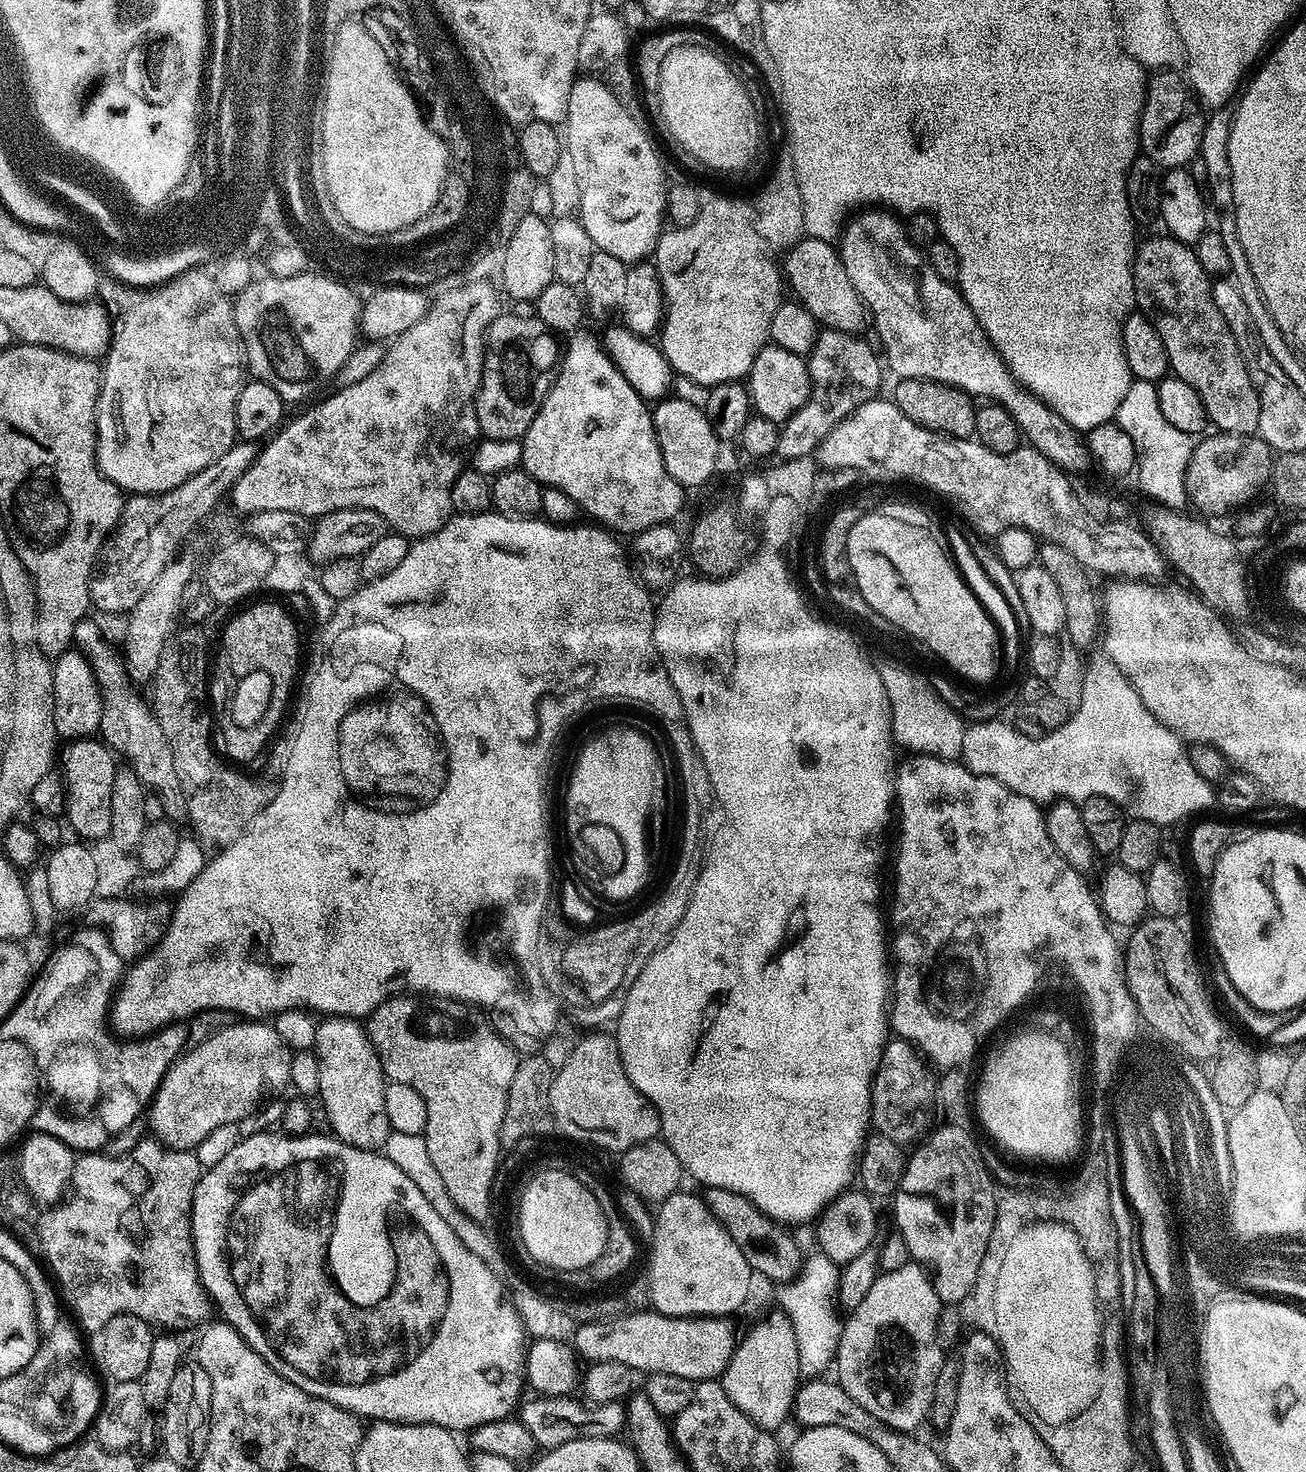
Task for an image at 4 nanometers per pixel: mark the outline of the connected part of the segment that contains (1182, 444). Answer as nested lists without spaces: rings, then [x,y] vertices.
[[[1133,379],[1130,390],[1122,398],[1122,406],[1118,406],[1114,423],[1122,426],[1126,434],[1130,434],[1130,442],[1134,442],[1136,466],[1134,476],[1140,479],[1140,488],[1149,496],[1149,501],[1160,506],[1179,509],[1185,503],[1184,475],[1194,447],[1193,437],[1182,434],[1171,422],[1166,422],[1162,409],[1158,407],[1158,390],[1150,380]]]

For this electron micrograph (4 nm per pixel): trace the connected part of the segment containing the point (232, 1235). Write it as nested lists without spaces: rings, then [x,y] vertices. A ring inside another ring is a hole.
[[[267,1130],[258,1132],[253,1137],[237,1139],[235,1141],[236,1145],[209,1172],[207,1169],[201,1175],[194,1190],[194,1198],[192,1199],[192,1241],[196,1251],[200,1281],[203,1282],[205,1290],[208,1291],[209,1301],[215,1307],[216,1304],[220,1307],[220,1312],[224,1315],[221,1317],[231,1328],[238,1330],[238,1334],[242,1339],[258,1354],[262,1354],[262,1358],[266,1358],[266,1362],[270,1362],[270,1366],[274,1366],[274,1370],[278,1370],[278,1374],[282,1374],[282,1378],[294,1382],[294,1386],[306,1390],[306,1394],[314,1394],[334,1406],[345,1408],[347,1412],[351,1412],[357,1418],[369,1416],[367,1418],[369,1421],[390,1424],[437,1424],[448,1429],[453,1434],[461,1434],[460,1432],[468,1434],[471,1433],[472,1429],[482,1426],[486,1422],[509,1419],[517,1411],[518,1405],[521,1403],[522,1395],[520,1396],[520,1391],[525,1391],[526,1388],[524,1374],[526,1333],[521,1313],[517,1311],[513,1301],[507,1295],[504,1297],[505,1285],[500,1277],[492,1273],[490,1266],[486,1266],[486,1262],[482,1262],[482,1258],[478,1258],[478,1254],[474,1254],[470,1250],[466,1250],[466,1246],[462,1246],[462,1238],[458,1238],[458,1234],[454,1234],[454,1230],[450,1230],[450,1226],[446,1226],[445,1220],[438,1215],[438,1210],[434,1210],[434,1206],[430,1206],[430,1202],[426,1202],[422,1190],[418,1190],[418,1186],[414,1186],[414,1182],[410,1182],[410,1178],[406,1178],[406,1174],[402,1174],[402,1170],[398,1170],[398,1166],[394,1166],[394,1162],[387,1160],[379,1151],[367,1152],[361,1148],[343,1144],[341,1140],[337,1140],[335,1135],[332,1134],[281,1134],[282,1136],[271,1136],[272,1134],[271,1131]],[[272,1168],[274,1168],[274,1178],[264,1180],[264,1172],[270,1172]],[[242,1184],[248,1190],[242,1192],[238,1196],[238,1202],[236,1202],[236,1188],[242,1186]]]

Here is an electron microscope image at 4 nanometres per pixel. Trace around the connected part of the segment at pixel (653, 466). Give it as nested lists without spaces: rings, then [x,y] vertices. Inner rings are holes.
[[[577,330],[567,337],[568,345],[563,345],[552,388],[522,437],[523,471],[529,472],[544,488],[557,488],[562,494],[570,494],[585,517],[593,516],[597,525],[616,534],[637,534],[648,527],[675,521],[684,504],[686,489],[670,478],[666,462],[662,462],[649,405],[622,378],[601,337],[584,331]]]

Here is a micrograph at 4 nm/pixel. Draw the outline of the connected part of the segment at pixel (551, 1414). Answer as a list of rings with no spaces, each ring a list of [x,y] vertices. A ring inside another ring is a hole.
[[[537,1395],[532,1399],[536,1400],[525,1399],[519,1405],[518,1419],[526,1426],[526,1430],[530,1430],[530,1434],[534,1434],[534,1442],[544,1450],[562,1446],[562,1442],[570,1442],[578,1438],[598,1438],[599,1436],[616,1438],[626,1428],[626,1408],[618,1400],[593,1404],[585,1402],[583,1399],[576,1400],[575,1395]]]

